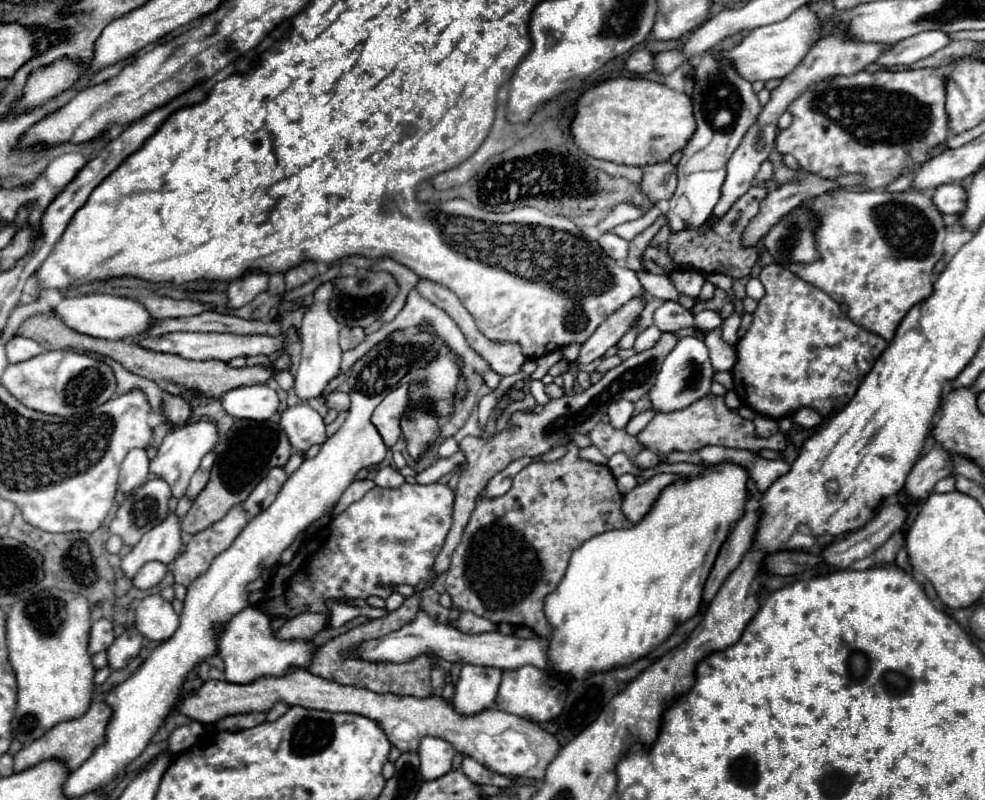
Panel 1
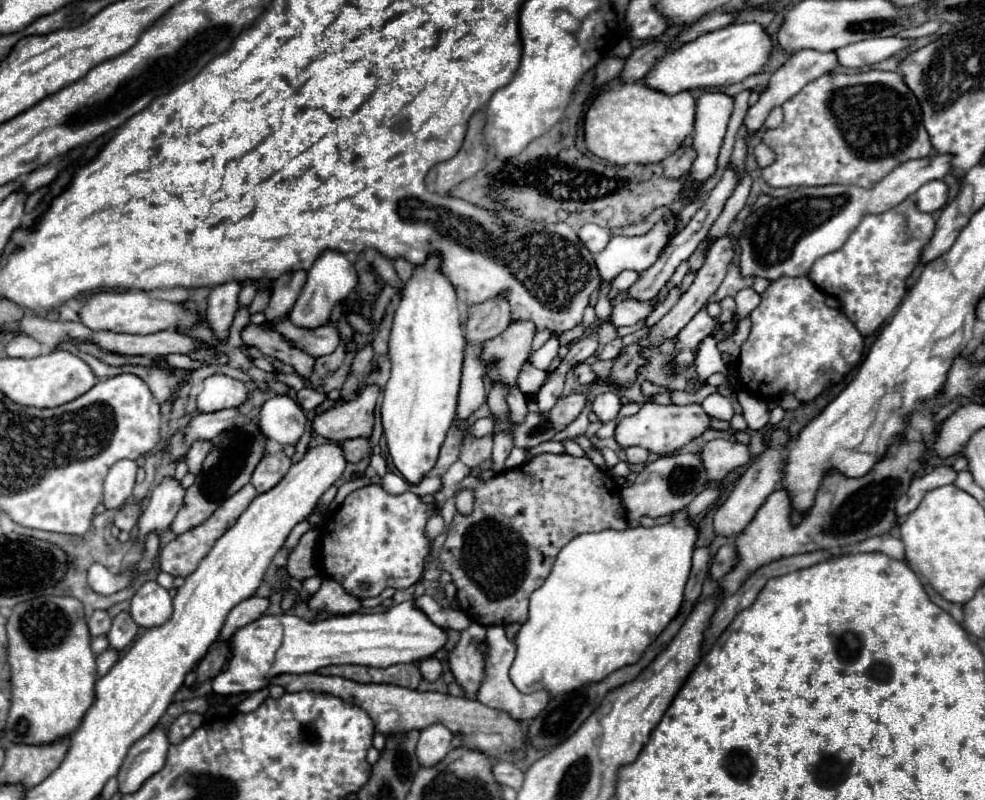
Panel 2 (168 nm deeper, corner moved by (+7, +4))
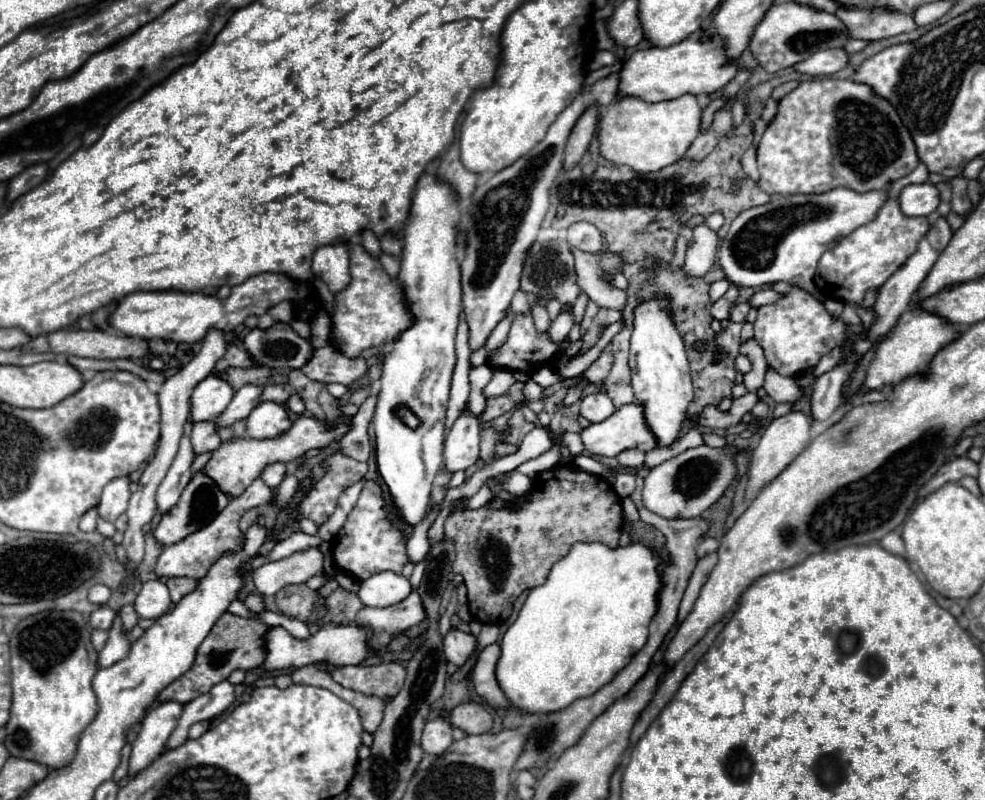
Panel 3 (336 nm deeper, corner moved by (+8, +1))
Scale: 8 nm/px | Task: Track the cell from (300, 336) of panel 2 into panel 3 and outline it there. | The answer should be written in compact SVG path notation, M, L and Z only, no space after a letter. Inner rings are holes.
M274 324L268 330L254 328L242 344L254 368L302 368L314 352L312 342L300 338L288 324Z

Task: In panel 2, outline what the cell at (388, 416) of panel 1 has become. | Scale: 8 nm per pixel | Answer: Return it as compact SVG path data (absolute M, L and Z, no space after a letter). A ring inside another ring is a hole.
M367 385L359 393L357 399L351 399L351 401L339 405L339 407L333 407L325 413L319 413L313 419L313 431L323 435L329 441L345 441L345 439L357 439L357 437L369 439L371 433L373 433L373 425L375 425L375 405L377 405L379 395L381 395L379 385Z

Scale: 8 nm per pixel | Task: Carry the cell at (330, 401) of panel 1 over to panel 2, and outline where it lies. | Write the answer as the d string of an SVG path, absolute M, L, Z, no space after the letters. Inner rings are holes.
M307 387L307 389L301 389L301 391L297 393L297 401L299 401L299 405L301 405L305 411L319 407L325 399L327 399L327 397L325 397L321 391L309 389L309 387Z

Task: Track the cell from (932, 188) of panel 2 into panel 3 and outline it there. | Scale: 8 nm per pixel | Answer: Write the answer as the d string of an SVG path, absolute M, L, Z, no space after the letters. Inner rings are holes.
M910 184L900 192L900 210L904 216L928 216L940 204L940 196L934 184Z

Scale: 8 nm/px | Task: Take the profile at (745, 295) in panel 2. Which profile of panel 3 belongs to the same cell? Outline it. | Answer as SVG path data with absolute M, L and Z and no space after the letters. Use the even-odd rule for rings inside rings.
M764 288L764 290L758 290L758 292L752 296L750 304L760 308L760 306L766 306L766 304L776 302L778 298L782 298L782 294L780 294L780 292L776 292L776 290L772 290L772 288Z

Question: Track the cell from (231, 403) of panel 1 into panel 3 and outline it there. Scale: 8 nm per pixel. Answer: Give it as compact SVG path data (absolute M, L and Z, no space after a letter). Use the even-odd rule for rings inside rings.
M208 376L192 392L192 422L216 420L230 404L234 390L218 376Z

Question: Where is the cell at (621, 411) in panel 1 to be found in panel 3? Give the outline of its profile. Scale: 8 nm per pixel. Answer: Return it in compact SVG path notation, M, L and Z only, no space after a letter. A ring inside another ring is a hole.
M604 392L588 394L580 402L580 416L584 416L588 422L602 422L608 416L616 412L612 400Z

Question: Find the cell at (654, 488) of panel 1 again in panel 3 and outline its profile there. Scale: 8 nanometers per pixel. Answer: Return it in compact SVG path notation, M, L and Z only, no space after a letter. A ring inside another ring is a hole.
M706 444L698 446L698 448L690 448L666 462L662 462L660 466L652 468L644 480L644 506L662 516L662 518L694 518L694 516L700 516L706 508L710 508L722 494L724 490L734 482L738 470L736 470L736 458L738 450L730 444L722 446L722 448L710 448Z

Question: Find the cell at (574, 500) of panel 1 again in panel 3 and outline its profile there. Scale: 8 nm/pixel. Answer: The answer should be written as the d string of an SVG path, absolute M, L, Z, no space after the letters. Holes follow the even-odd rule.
M556 466L548 474L540 474L538 488L532 488L532 492L528 494L528 502L520 510L490 510L488 506L482 506L478 510L460 510L450 514L444 524L444 532L456 544L454 572L462 574L464 584L468 586L468 606L472 618L482 624L498 624L506 620L512 612L514 600L526 588L536 588L544 584L550 568L562 556L566 556L576 542L602 542L608 548L616 548L622 532L622 520L622 500L612 490L612 486L600 476L574 470L570 466ZM544 528L550 528L548 536L544 534Z

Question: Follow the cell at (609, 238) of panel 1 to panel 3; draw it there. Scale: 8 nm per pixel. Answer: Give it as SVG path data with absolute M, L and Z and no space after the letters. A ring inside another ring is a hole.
M576 222L568 228L568 242L578 250L594 254L602 248L602 234L590 222Z

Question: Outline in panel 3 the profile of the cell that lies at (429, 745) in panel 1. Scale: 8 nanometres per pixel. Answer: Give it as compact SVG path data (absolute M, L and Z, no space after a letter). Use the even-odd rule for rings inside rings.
M446 718L428 720L422 732L422 750L426 754L442 754L452 744L452 726Z

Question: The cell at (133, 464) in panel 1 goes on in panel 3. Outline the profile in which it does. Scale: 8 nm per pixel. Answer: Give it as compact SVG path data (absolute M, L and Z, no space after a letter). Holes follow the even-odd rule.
M126 476L116 478L106 484L106 488L102 492L102 500L98 504L98 514L104 520L114 522L120 514L126 512L128 500L130 500L130 480Z

